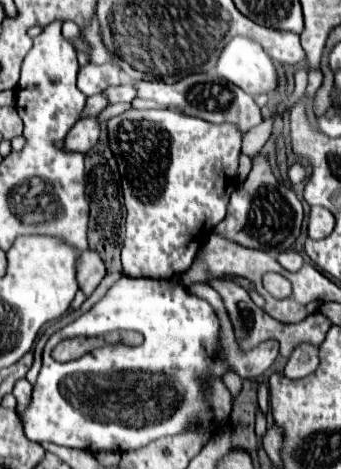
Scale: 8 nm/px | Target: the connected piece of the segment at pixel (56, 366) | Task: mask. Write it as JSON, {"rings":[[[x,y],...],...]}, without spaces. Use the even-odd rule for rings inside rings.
{"rings":[[[121,277],[107,291],[107,295],[97,301],[85,315],[51,335],[51,339],[47,341],[43,351],[43,367],[39,371],[37,383],[33,385],[33,399],[25,407],[25,411],[21,411],[25,435],[37,443],[51,441],[55,445],[95,453],[141,449],[153,439],[179,435],[179,431],[207,431],[213,427],[215,415],[205,395],[203,381],[209,375],[223,377],[227,371],[233,371],[233,367],[229,367],[229,363],[221,357],[219,341],[219,317],[215,309],[205,299],[193,295],[181,281]],[[117,329],[141,331],[145,339],[139,347],[127,347],[127,353],[121,353],[123,357],[91,353],[71,363],[57,363],[51,357],[51,351],[63,339],[95,337]]]}

